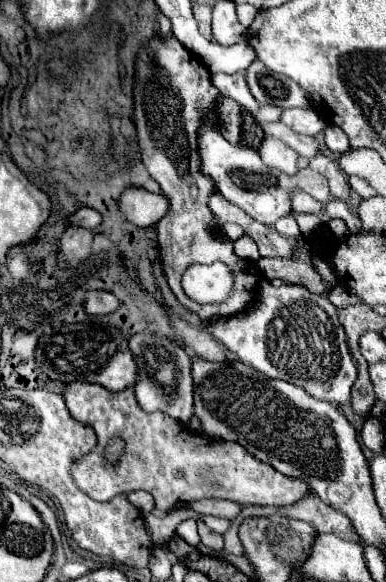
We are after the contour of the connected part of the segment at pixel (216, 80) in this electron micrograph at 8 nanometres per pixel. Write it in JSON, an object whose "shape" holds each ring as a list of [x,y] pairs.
{"shape":[[[237,72],[237,74],[213,74],[213,76],[211,76],[211,84],[213,84],[223,96],[229,96],[229,98],[237,100],[237,102],[241,104],[241,108],[257,122],[259,102],[251,96],[243,72]]]}

